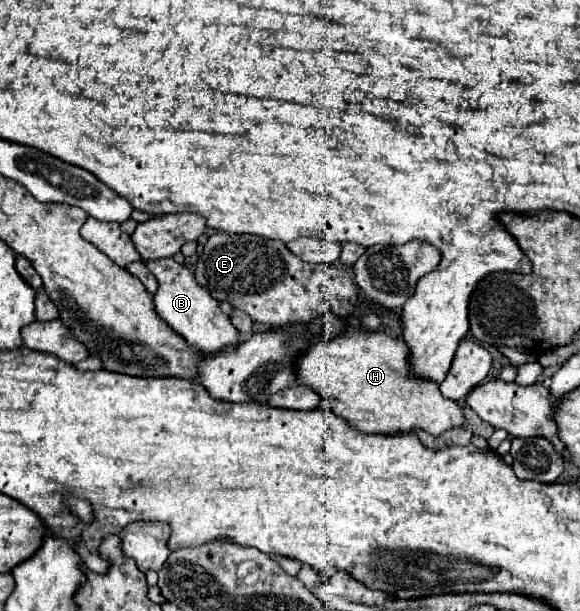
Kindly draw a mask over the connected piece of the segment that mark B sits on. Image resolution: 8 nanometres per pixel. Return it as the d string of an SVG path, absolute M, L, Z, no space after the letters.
M161 258L153 262L145 262L147 268L155 274L159 288L153 296L157 314L177 332L181 334L191 346L197 346L205 354L219 354L227 350L235 350L241 342L239 332L233 328L231 320L219 310L219 302L197 284L191 270L187 270L183 264L177 264L173 258Z

